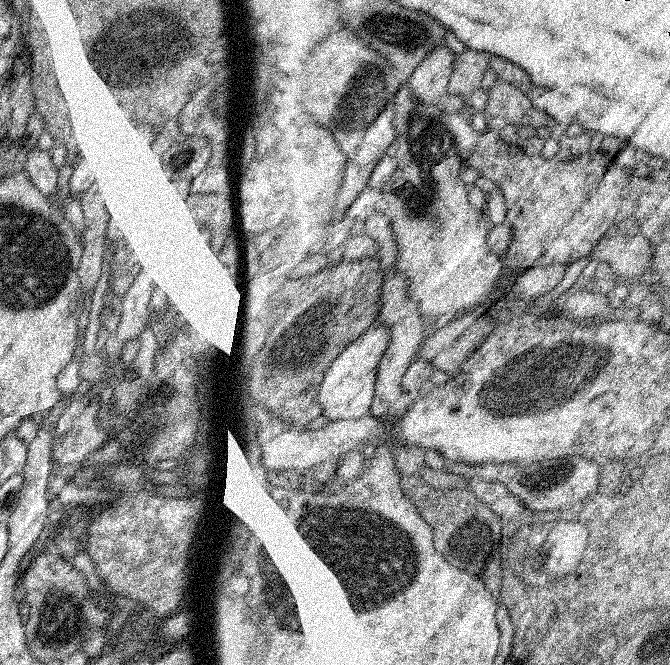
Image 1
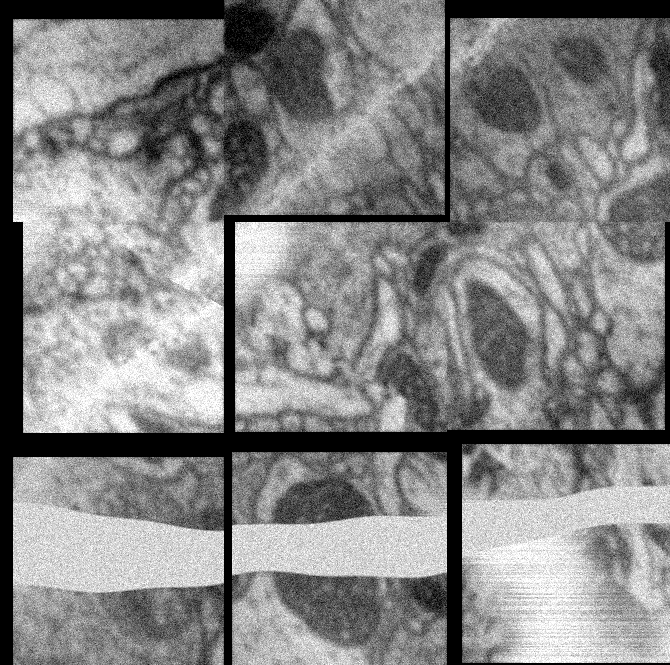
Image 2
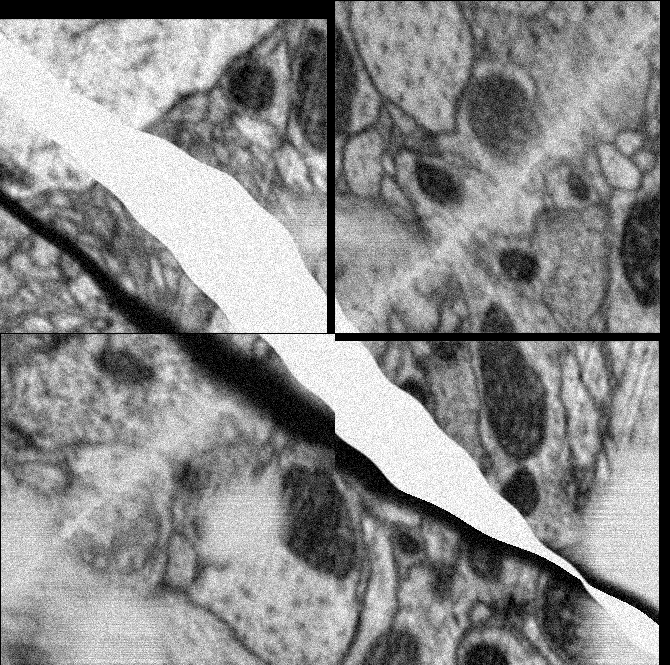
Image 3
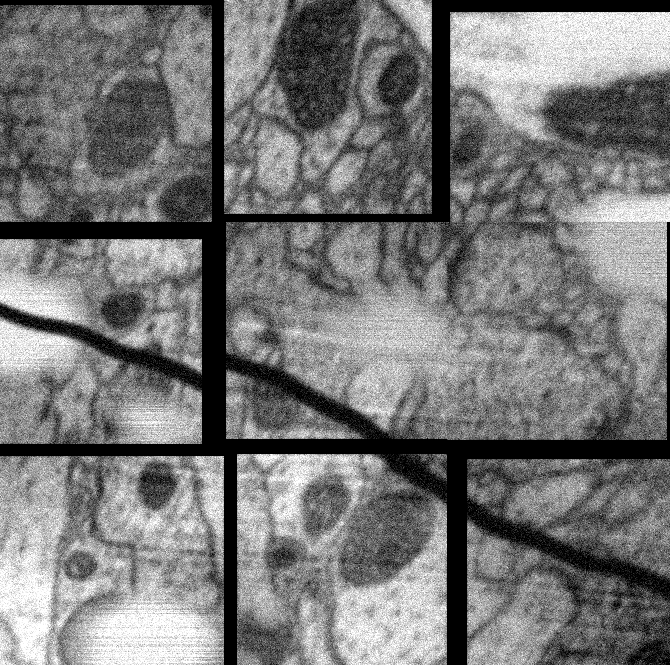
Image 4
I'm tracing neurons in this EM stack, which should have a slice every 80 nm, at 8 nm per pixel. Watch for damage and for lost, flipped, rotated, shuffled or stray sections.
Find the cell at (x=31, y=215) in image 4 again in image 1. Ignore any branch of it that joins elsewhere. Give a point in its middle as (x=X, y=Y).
(x=83, y=174)

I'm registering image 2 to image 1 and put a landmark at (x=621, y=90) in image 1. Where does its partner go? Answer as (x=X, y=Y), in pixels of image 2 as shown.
(x=29, y=81)

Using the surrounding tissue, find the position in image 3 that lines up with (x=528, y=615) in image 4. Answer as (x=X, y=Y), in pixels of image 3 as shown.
(x=178, y=609)

